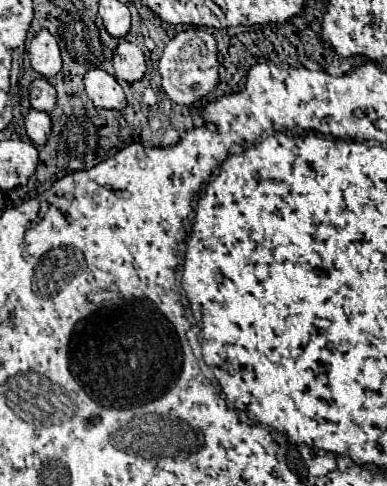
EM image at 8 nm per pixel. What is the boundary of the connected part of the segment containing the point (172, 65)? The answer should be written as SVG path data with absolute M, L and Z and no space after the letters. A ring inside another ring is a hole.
M203 29L181 31L177 37L169 41L159 61L159 71L163 75L163 83L161 83L163 91L169 95L171 101L179 105L191 105L217 85L217 67L219 67L217 43L213 35Z

